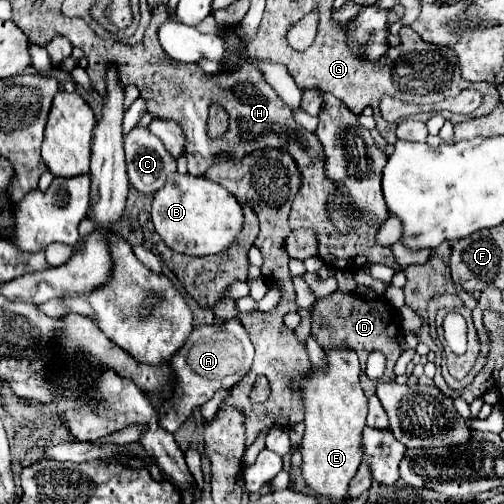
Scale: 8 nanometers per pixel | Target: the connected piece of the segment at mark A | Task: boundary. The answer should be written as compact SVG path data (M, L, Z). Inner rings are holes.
M229 320L221 326L197 324L191 330L187 342L171 358L171 366L175 370L179 386L173 402L157 408L159 426L163 426L167 432L173 434L189 418L195 406L205 404L209 398L213 398L213 394L219 388L237 384L251 370L251 364L253 364L253 344L247 338L239 320Z

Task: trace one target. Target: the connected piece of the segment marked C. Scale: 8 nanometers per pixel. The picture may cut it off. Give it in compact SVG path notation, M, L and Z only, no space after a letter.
M135 126L125 136L125 158L127 158L129 182L143 194L155 194L165 184L167 176L175 172L175 160L167 154L161 140L155 138L147 128L141 128L141 126Z

